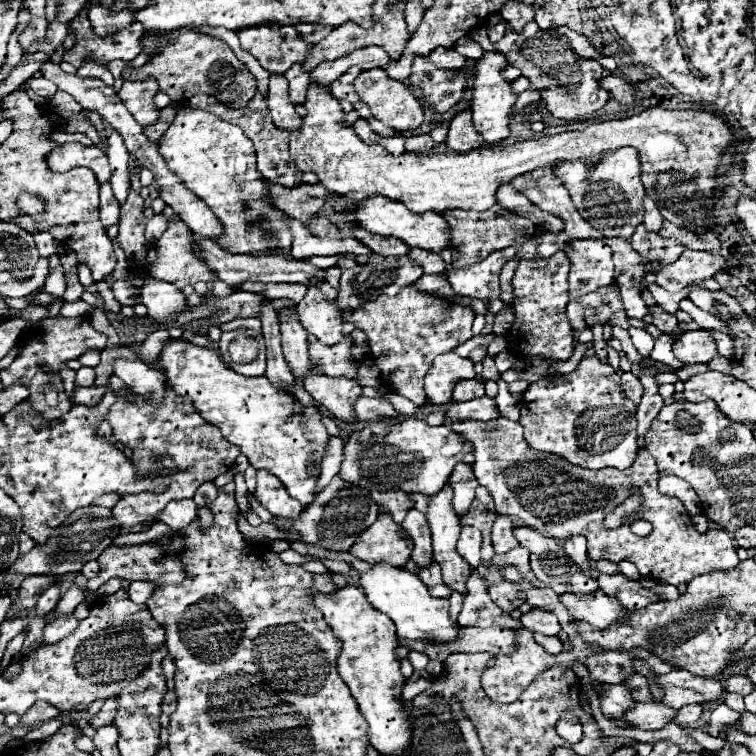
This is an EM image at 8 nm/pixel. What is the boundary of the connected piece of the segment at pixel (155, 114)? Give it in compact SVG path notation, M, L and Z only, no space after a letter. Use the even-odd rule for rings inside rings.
M154 78L136 84L124 80L118 96L142 126L152 126L160 118L160 108L154 104L156 92L158 92L158 82Z

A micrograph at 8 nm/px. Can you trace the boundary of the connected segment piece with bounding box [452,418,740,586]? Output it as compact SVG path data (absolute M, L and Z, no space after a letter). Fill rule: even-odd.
M508 418L488 422L454 422L452 430L472 442L476 456L474 476L478 484L488 488L492 494L498 514L522 520L526 526L536 528L552 538L570 538L576 534L584 536L588 540L588 556L594 562L610 560L618 564L622 560L630 560L638 566L644 578L674 586L688 584L698 574L736 568L740 562L734 540L726 530L708 530L700 534L694 528L684 504L678 498L658 492L660 474L644 444L638 450L636 462L628 470L588 470L574 466L554 454L532 450L522 436L520 422L512 422ZM632 488L640 488L640 508L634 510L618 530L608 530L602 522L606 512L625 500ZM634 518L648 520L654 526L654 532L646 538L632 534L628 520Z

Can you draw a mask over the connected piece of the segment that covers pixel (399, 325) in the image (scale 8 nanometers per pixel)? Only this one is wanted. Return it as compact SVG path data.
M406 286L400 290L398 296L390 298L390 296L378 296L376 300L364 302L362 308L350 312L350 320L356 328L362 328L368 338L370 338L370 348L372 348L372 356L374 362L378 364L380 372L382 372L382 380L384 384L388 384L390 388L394 388L396 394L402 394L406 398L410 398L416 406L424 406L426 404L426 394L424 394L424 376L430 370L432 362L436 356L444 354L444 352L452 352L458 344L466 342L472 338L472 322L474 322L474 310L472 308L464 308L456 302L444 300L444 298L436 298L436 296L428 296L424 292L420 292L414 286Z

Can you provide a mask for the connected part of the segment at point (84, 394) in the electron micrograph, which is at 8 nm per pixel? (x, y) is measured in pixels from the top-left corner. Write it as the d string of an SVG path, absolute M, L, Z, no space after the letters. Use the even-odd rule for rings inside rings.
M76 386L70 400L75 405L95 406L100 402L104 394L106 394L106 386Z

